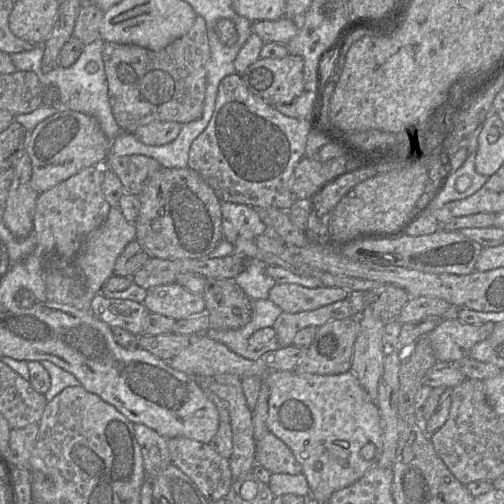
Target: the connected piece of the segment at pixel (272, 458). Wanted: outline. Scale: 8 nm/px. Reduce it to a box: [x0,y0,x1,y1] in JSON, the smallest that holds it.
[255,432,302,473]

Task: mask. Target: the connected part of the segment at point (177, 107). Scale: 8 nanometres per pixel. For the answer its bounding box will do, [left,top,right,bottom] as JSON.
[102,16,210,133]

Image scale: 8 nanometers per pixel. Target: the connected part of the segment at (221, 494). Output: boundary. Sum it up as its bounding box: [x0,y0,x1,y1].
[168,437,233,501]

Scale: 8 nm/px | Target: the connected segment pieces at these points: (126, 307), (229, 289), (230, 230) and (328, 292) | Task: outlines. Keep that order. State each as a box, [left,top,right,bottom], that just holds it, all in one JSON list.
[[91,293,149,336],[202,278,252,330],[221,202,266,244],[268,284,349,313]]

